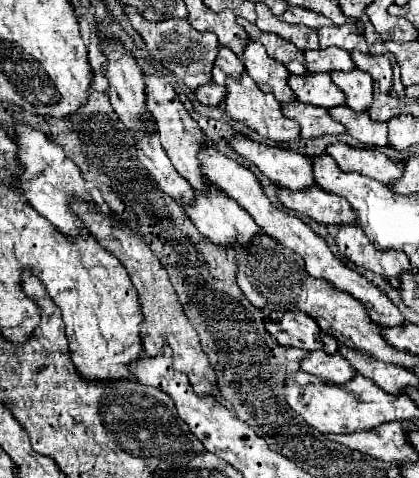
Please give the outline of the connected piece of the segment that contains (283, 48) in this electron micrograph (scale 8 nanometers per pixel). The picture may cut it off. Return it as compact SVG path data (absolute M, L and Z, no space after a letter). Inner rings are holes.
M237 17L237 23L247 31L247 35L251 39L257 39L265 45L267 53L271 57L275 57L277 61L281 61L289 73L295 73L295 75L303 75L305 73L305 59L303 59L303 51L299 51L293 43L287 43L287 39L281 39L279 35L273 35L273 33L265 33L265 31L259 31L253 23L249 23L247 19L241 19Z

